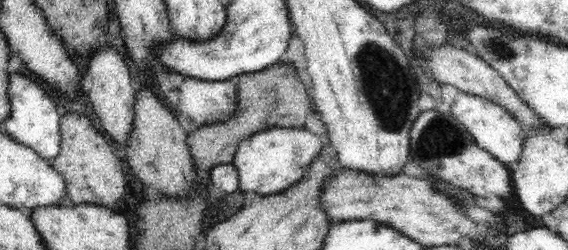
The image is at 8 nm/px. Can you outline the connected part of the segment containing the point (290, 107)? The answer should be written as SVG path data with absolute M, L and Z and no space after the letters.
M292 62L276 63L262 71L242 74L237 84L238 108L232 118L224 122L200 126L197 131L187 135L192 161L195 162L196 176L208 173L218 165L232 164L237 156L239 143L260 130L271 129L272 126L305 127L311 113L310 99L306 93L306 85L298 78L298 71Z

